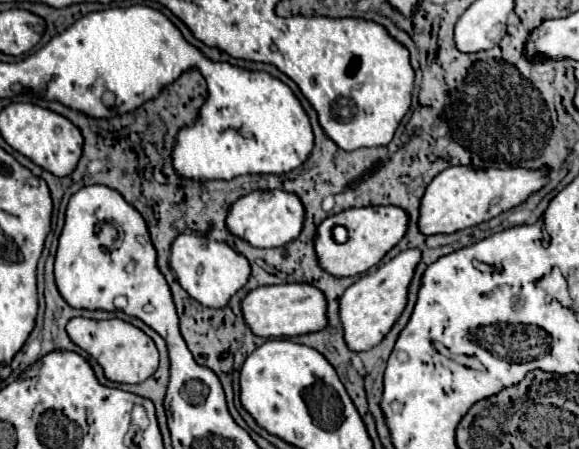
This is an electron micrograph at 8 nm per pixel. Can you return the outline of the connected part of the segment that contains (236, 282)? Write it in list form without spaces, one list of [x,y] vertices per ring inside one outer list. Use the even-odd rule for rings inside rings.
[[[181,233],[171,245],[169,265],[179,281],[179,285],[199,303],[207,307],[225,307],[229,297],[239,291],[251,273],[247,259],[235,253],[227,243],[211,241],[207,237],[195,233]]]

